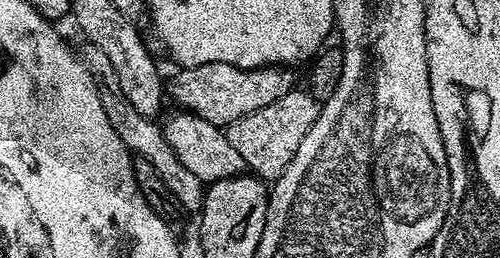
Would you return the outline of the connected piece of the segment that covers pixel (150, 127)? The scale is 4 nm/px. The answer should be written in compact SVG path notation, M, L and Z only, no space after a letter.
M89 47L86 50L86 53L83 53L83 60L89 66L91 75L95 79L103 103L103 111L107 111L107 119L111 127L115 127L115 135L123 139L130 154L147 159L159 171L163 183L171 187L175 199L179 199L179 203L186 211L200 210L205 202L206 182L200 181L183 165L179 155L171 147L171 143L167 143L162 126L152 117L139 115L139 111L131 107L127 95L123 95L123 87L119 87L119 75L115 75L115 67L111 67L111 59L107 59L107 55L103 55L103 51L98 49Z

